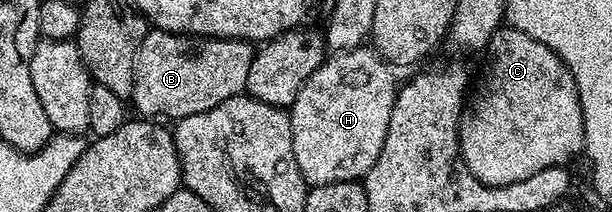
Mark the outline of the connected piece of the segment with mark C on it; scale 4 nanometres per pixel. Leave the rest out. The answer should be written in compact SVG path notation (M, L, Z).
M511 27L498 28L486 53L492 56L488 61L488 74L480 90L467 98L460 115L460 155L469 171L487 185L509 185L522 183L522 179L530 179L530 175L538 175L538 171L550 167L567 166L567 161L581 156L584 153L582 103L574 75L558 54L538 43L538 39L530 39L530 35Z

